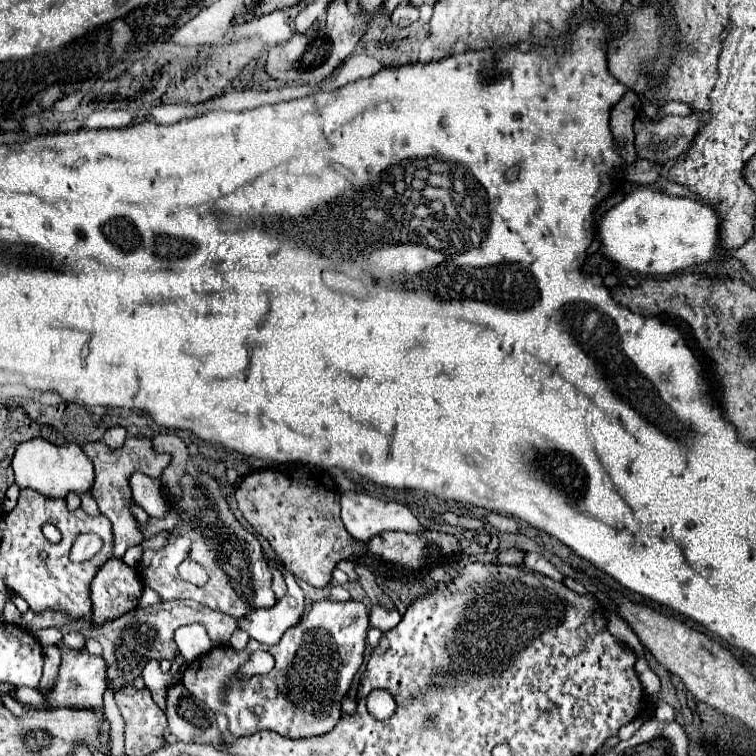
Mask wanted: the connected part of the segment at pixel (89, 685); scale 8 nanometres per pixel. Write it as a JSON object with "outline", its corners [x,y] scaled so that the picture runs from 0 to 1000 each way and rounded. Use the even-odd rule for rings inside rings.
{"outline":[[[83,851],[75,853],[81,858],[81,885],[75,906],[67,917],[62,917],[65,935],[97,935],[97,938],[123,938],[136,935],[136,917],[142,903],[142,877],[134,866],[120,866],[115,858],[91,858]]]}

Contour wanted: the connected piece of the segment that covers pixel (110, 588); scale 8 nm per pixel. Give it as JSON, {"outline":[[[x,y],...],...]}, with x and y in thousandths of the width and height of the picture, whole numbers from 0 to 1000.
{"outline":[[[144,739],[120,771],[123,824],[155,819],[179,806],[189,776],[189,766],[179,750],[165,747],[160,739]]]}

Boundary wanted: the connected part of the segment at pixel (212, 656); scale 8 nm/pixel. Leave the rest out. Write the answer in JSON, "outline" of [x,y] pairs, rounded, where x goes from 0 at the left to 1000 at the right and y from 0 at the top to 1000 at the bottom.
{"outline":[[[427,792],[414,798],[409,811],[393,827],[380,832],[366,853],[353,856],[364,869],[364,882],[353,893],[308,901],[306,909],[295,906],[335,861],[345,858],[343,848],[329,845],[321,861],[303,853],[282,856],[274,869],[245,885],[245,906],[253,919],[271,927],[276,938],[300,946],[300,964],[308,975],[329,975],[348,964],[358,964],[382,978],[430,972],[454,946],[451,927],[480,877],[485,832],[488,811],[480,798]]]}

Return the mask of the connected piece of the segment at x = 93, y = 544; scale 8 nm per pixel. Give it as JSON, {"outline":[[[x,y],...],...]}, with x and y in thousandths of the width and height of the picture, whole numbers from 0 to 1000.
{"outline":[[[110,705],[99,713],[94,724],[94,742],[118,742],[123,739],[136,724],[136,716],[126,705]]]}

